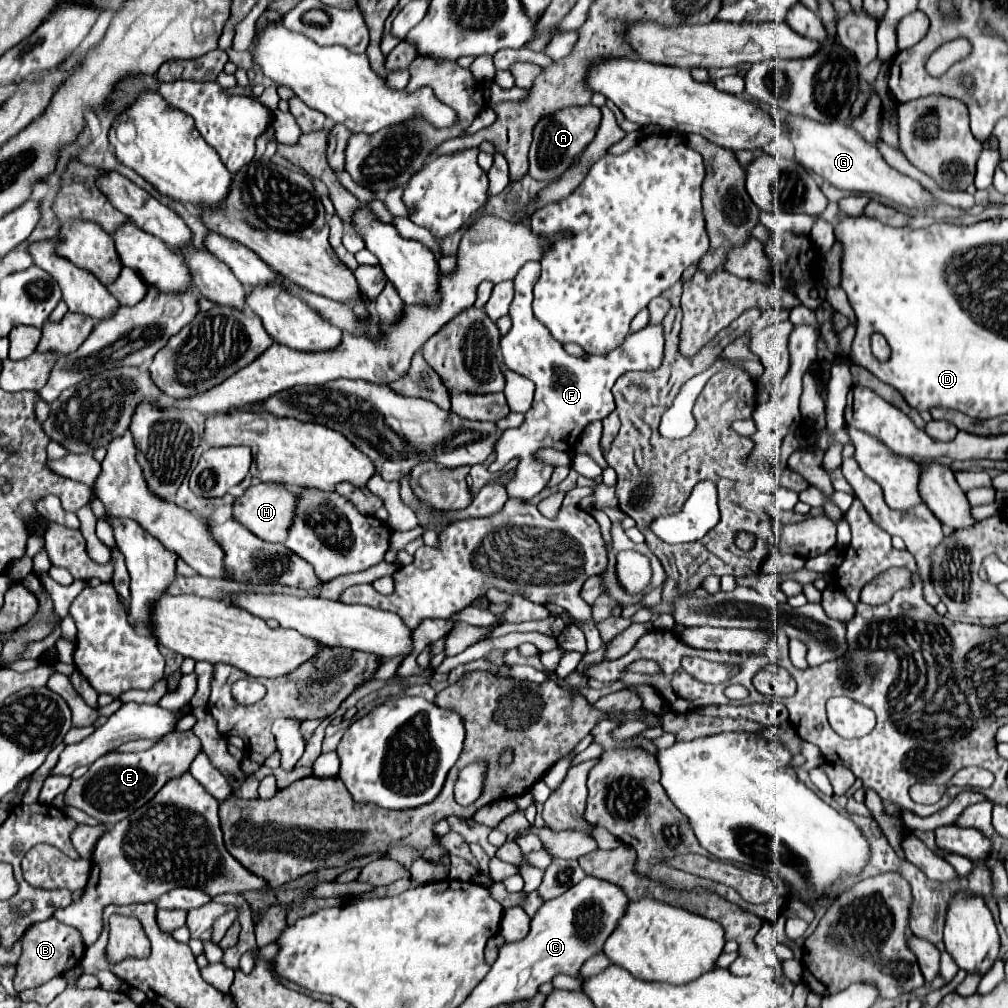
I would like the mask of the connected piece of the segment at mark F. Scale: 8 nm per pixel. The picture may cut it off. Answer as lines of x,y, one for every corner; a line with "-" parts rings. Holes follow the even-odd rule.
531,261
521,267
515,277
515,299
511,303
511,331
501,339
503,363
507,369
531,379
535,383
535,401
533,407
525,413
525,421
517,429
507,429
501,433
501,439
495,447
496,460
489,467
491,473
500,473
507,461
518,457
519,463
515,475
505,483
509,497
531,501
539,495
553,473
553,465
535,459
539,449
559,449
571,451
577,443
581,431
597,419
605,419
613,409
615,401
611,395
611,387
627,371
655,371
663,363
663,325
647,323
641,331
625,337
619,349
605,355
585,355
571,357
565,353
559,341
551,337
545,325
541,325
531,309
533,287
539,279
541,265
-
521,462
521,463
520,463

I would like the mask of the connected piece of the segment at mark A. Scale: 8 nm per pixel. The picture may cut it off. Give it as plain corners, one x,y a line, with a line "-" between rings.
595,105
569,107
549,117
543,117
533,131
533,143
529,151
529,175
537,181
549,181
561,177
571,167
573,159
593,141
599,123
601,123
601,111

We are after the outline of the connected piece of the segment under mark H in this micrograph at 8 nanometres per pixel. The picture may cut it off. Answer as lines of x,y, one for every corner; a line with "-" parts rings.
259,483
259,485
251,485
239,499
235,499
233,519
239,521
243,527
247,527
251,533
255,533
263,541
283,543
295,515
295,505
297,505
297,495
285,489
283,485

